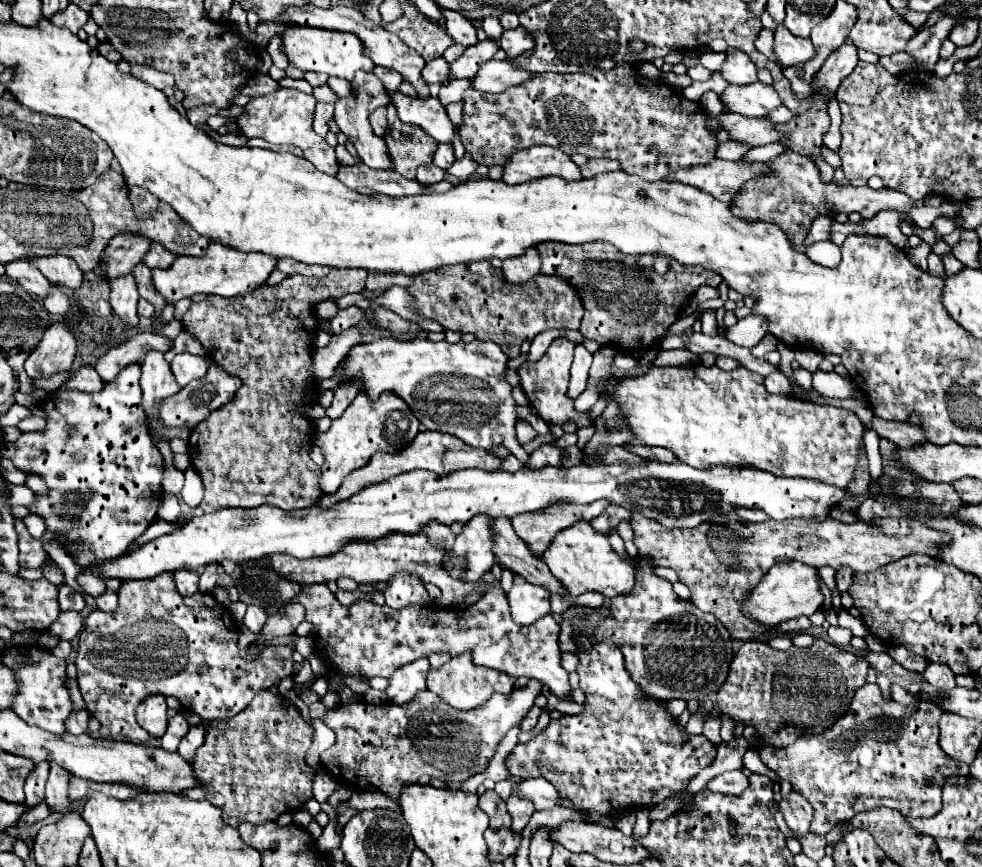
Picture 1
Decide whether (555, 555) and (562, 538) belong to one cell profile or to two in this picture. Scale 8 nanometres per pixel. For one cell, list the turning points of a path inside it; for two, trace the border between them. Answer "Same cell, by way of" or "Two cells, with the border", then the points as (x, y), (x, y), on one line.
Same cell, by way of (558, 547)

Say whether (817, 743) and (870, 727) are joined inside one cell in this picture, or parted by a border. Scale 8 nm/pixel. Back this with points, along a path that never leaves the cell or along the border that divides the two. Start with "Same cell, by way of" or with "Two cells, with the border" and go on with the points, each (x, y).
Same cell, by way of (854, 734)

